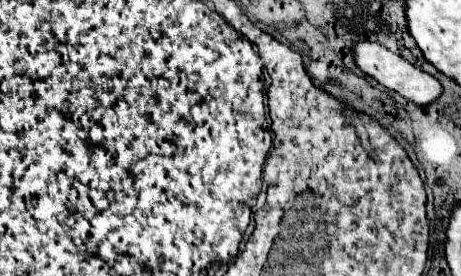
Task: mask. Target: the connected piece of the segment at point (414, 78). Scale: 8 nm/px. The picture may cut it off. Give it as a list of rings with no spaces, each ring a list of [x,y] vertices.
[[[359,41],[359,43],[353,43],[351,47],[353,51],[353,59],[355,59],[355,65],[369,77],[373,77],[375,81],[379,81],[381,85],[385,85],[387,89],[403,95],[405,99],[417,103],[417,105],[427,105],[431,101],[435,101],[435,97],[439,97],[441,93],[441,83],[431,77],[429,73],[417,69],[415,65],[411,65],[409,61],[405,61],[401,55],[385,49],[383,45],[379,43],[369,43],[369,41]]]

